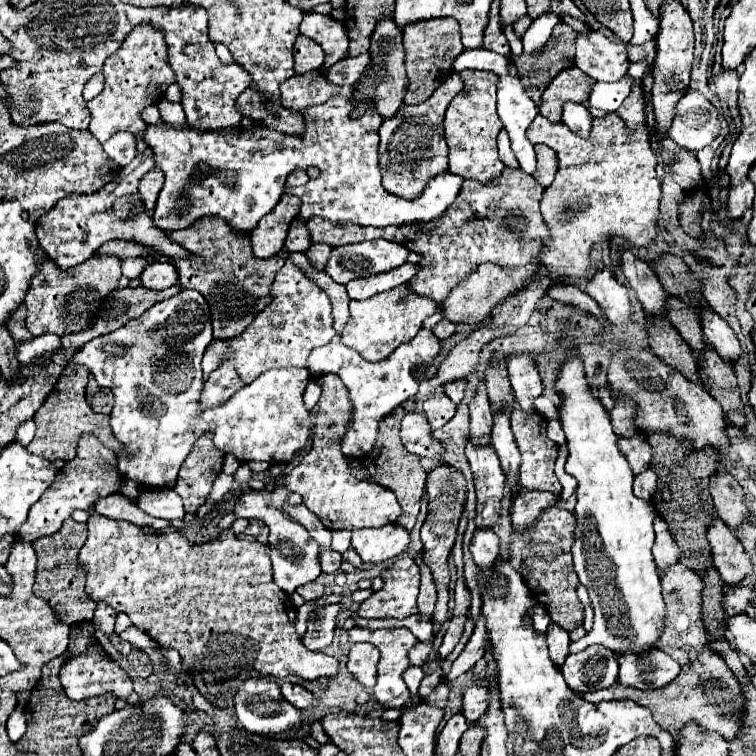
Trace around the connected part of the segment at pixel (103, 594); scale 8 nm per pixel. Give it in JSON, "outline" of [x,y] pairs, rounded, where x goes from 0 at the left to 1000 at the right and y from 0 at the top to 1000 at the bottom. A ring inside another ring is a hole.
{"outline":[[[122,680],[116,685],[116,717],[111,720],[111,725],[103,733],[106,746],[114,749],[116,754],[116,767],[114,767],[114,786],[124,794],[124,796],[140,796],[143,802],[148,802],[156,810],[169,812],[169,817],[175,820],[175,825],[180,831],[185,831],[190,839],[196,839],[201,847],[206,847],[214,857],[222,860],[233,860],[241,868],[241,881],[246,889],[257,892],[262,889],[270,899],[270,905],[296,905],[302,899],[307,899],[310,894],[320,892],[320,889],[344,889],[347,894],[360,894],[360,897],[376,897],[381,892],[392,892],[402,899],[418,899],[423,894],[442,894],[447,889],[447,876],[426,862],[410,862],[407,857],[402,857],[402,852],[397,849],[394,839],[389,836],[389,820],[392,820],[392,804],[384,796],[384,788],[370,780],[362,767],[360,767],[360,746],[357,746],[357,722],[347,720],[347,717],[331,717],[323,712],[312,712],[312,709],[288,709],[286,714],[270,717],[270,720],[249,720],[249,714],[235,706],[235,704],[222,704],[222,706],[209,706],[209,709],[190,709],[190,704],[185,704],[185,698],[175,690],[167,688],[148,688],[132,680]]]}

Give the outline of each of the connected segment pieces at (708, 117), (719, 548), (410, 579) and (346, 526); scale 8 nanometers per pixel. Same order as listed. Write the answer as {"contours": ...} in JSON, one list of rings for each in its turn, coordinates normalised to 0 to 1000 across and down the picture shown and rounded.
{"contours":[[[[923,119],[910,122],[894,140],[894,159],[884,180],[902,196],[921,201],[952,177],[950,146]]],[[[947,685],[942,690],[937,701],[937,717],[942,725],[944,751],[960,772],[976,775],[997,754],[997,746],[992,735],[984,730],[979,714],[963,696],[958,696],[955,688]]],[[[532,735],[505,757],[505,765],[508,765],[508,778],[495,783],[487,794],[481,794],[471,812],[479,817],[537,817],[537,815],[553,812],[550,788],[556,778],[556,751],[548,743],[548,738]]],[[[429,495],[423,497],[426,524],[421,532],[421,548],[415,561],[413,593],[405,603],[386,619],[381,630],[376,630],[376,646],[384,651],[394,651],[402,659],[402,669],[415,677],[431,698],[437,701],[471,701],[471,698],[500,698],[521,690],[529,683],[529,667],[519,648],[468,632],[460,622],[458,603],[452,601],[452,582],[466,558],[466,529],[460,513],[455,513],[450,497]]]]}

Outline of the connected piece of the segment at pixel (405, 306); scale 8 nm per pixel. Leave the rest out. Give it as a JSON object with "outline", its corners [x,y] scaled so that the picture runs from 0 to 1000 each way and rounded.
{"outline":[[[529,376],[519,384],[495,389],[484,397],[463,397],[463,423],[450,444],[450,450],[468,460],[481,476],[497,479],[508,476],[519,460],[526,460],[532,452],[545,450],[556,437],[566,418],[571,418],[577,410],[577,399],[556,392],[542,381],[542,376]]]}

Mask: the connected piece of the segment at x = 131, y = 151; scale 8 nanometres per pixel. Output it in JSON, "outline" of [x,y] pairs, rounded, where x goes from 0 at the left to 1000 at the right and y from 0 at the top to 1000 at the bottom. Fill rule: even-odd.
{"outline":[[[159,175],[153,180],[148,180],[148,185],[138,188],[138,198],[140,204],[156,217],[156,220],[167,220],[177,212],[180,206],[180,190],[177,190],[177,180],[172,180],[169,175]]]}

